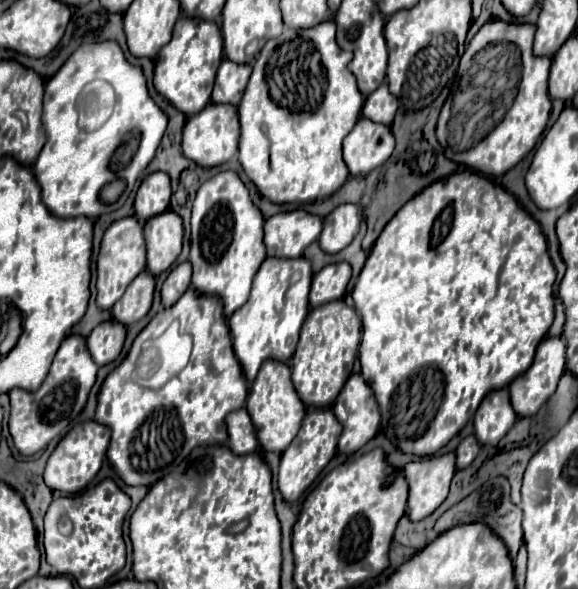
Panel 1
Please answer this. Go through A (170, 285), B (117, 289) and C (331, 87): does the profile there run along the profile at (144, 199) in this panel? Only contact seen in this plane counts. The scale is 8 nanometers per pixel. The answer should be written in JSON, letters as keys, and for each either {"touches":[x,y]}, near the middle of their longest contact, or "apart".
{"A":"apart","B":{"touches":[137,220]},"C":"apart"}

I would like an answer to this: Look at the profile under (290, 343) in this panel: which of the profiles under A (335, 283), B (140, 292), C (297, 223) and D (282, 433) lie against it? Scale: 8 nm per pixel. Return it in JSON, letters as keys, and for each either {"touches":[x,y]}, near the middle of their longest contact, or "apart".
{"A":{"touches":[309,290]},"B":"apart","C":{"touches":[284,257]},"D":{"touches":[263,362]}}

